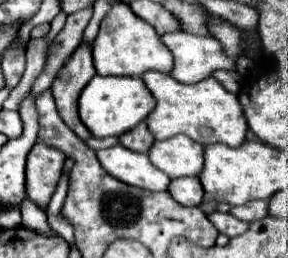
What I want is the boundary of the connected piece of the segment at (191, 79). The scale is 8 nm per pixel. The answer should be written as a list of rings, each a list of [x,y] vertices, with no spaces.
[[[186,31],[168,33],[162,37],[162,43],[174,55],[172,77],[180,83],[198,83],[212,77],[216,69],[234,71],[236,59],[228,57],[218,39],[212,35],[192,35]]]

